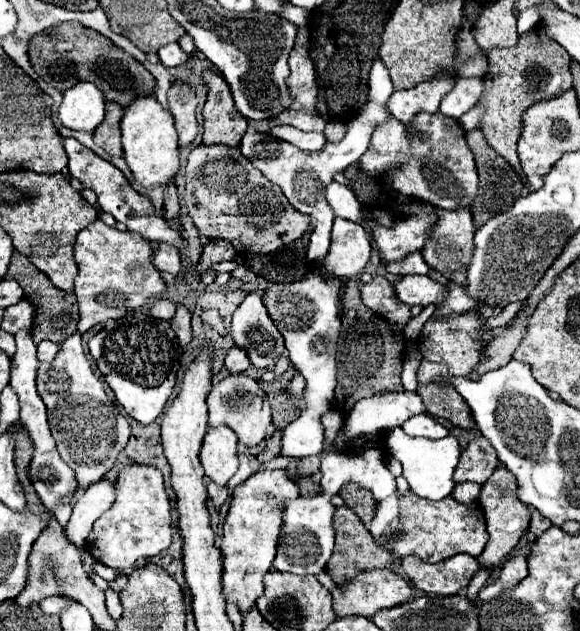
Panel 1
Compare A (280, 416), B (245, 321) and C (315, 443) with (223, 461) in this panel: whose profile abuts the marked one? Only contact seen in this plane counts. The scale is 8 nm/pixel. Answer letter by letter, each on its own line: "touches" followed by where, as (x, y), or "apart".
A: apart
B: apart
C: apart

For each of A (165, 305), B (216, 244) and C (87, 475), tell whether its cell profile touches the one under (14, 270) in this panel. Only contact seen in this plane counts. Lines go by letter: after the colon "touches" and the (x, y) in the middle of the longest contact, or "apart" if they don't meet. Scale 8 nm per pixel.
A: apart
B: apart
C: touches (68, 337)

